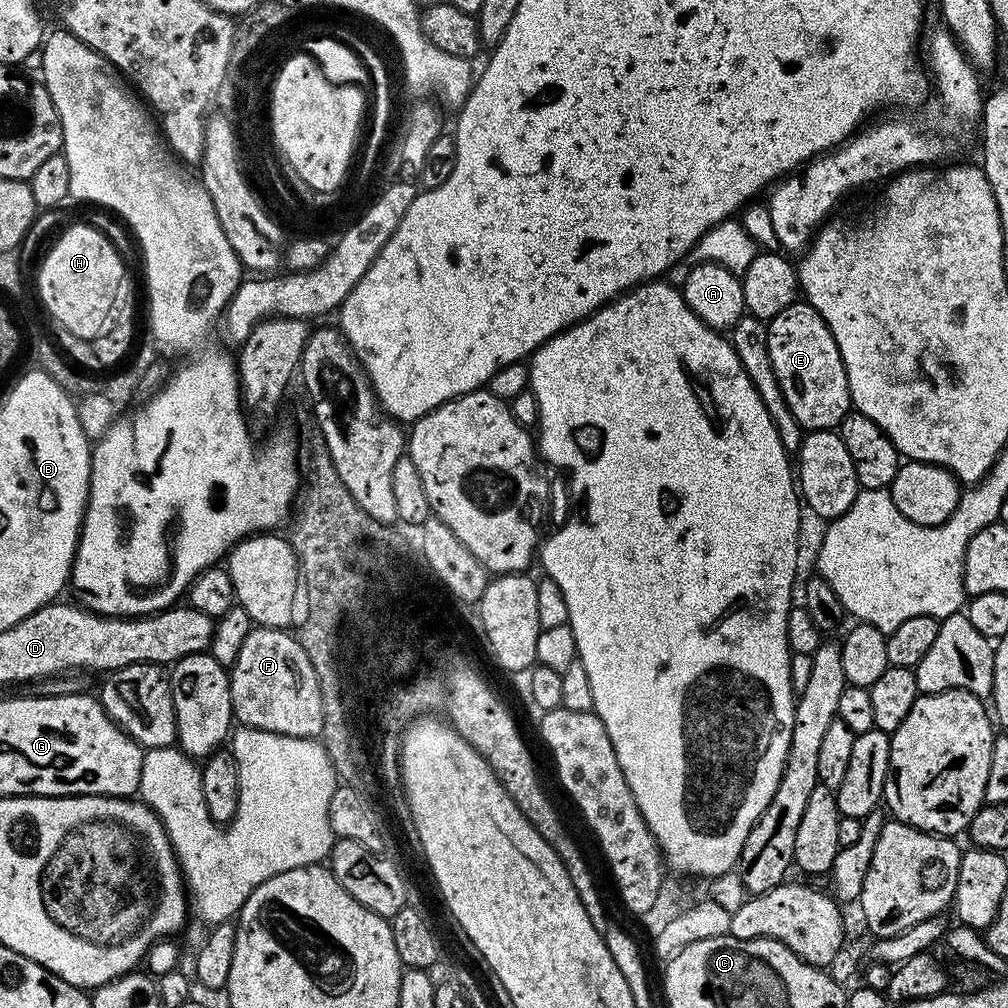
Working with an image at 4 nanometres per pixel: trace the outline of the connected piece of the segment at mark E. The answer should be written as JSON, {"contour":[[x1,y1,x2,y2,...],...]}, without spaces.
{"contour":[[797,302,786,306,782,314,767,321,767,326,770,362,774,362,774,374,778,378,778,386,782,386,782,394,786,398,786,406,790,406,790,414,794,414,801,428,808,432,827,432,839,429,840,423,852,408,852,395,848,385,846,366,838,350,838,342,834,342,834,334,830,334,818,310,811,308,807,302]]}

